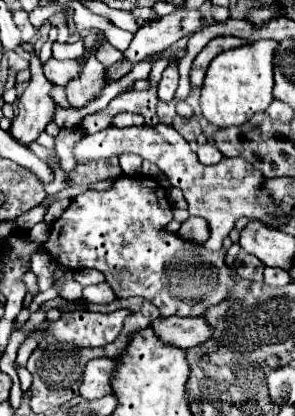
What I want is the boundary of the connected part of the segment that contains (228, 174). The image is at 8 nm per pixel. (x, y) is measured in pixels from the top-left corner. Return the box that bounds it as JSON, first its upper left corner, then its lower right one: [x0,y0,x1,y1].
[72,124,276,252]

